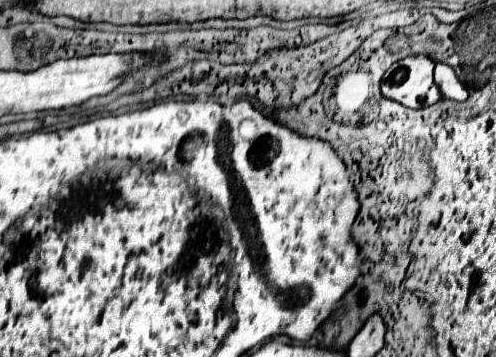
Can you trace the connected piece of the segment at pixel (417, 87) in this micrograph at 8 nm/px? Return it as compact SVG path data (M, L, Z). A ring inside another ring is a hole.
M409 56L395 62L381 80L381 92L407 108L425 108L435 104L441 94L435 86L433 74L435 62L427 56Z

